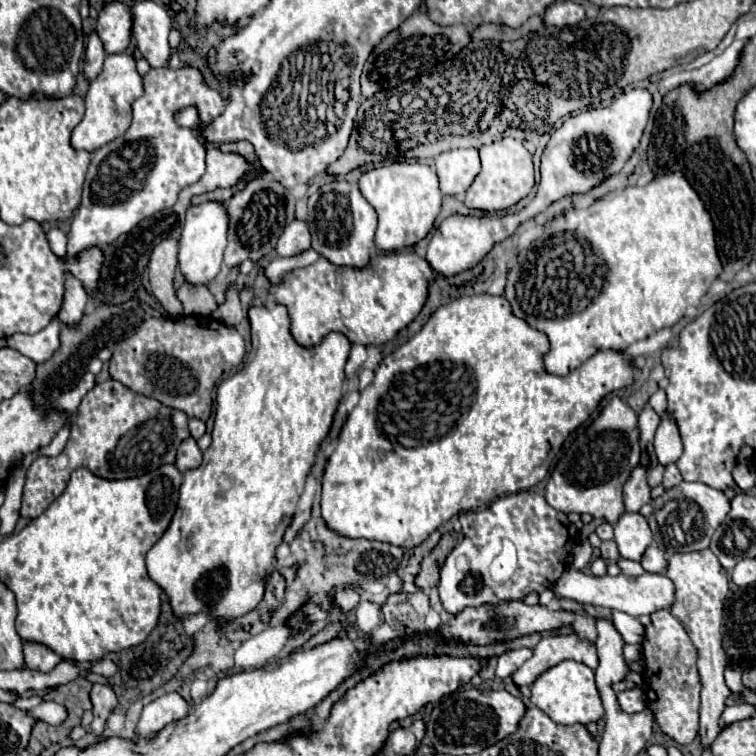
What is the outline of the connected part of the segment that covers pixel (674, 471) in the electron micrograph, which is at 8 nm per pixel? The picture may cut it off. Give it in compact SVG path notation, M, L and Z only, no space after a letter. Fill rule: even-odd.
M670 463L668 467L666 467L666 473L664 473L664 487L666 489L670 489L670 487L676 487L676 485L680 485L682 483L682 475L680 475L680 469L674 465L674 463Z

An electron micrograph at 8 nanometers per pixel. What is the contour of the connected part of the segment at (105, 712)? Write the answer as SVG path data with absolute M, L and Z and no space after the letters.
M94 683L92 691L90 691L90 701L92 701L92 713L94 713L94 721L92 721L90 727L92 727L94 733L102 733L106 717L112 713L112 709L118 703L116 695L108 685Z

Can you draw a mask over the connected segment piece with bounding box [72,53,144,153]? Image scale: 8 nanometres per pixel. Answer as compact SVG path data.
M128 53L106 55L102 73L96 79L90 81L90 87L88 87L88 93L86 93L86 113L84 113L82 121L72 131L72 147L92 153L98 147L120 137L132 121L132 107L130 105L142 93L144 93L142 77L136 71L134 57L128 55Z

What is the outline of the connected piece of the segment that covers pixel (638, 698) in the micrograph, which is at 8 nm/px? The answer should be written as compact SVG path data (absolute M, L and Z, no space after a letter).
M630 689L630 691L622 691L618 693L618 703L622 707L622 711L628 713L640 713L646 709L646 695L642 689Z

